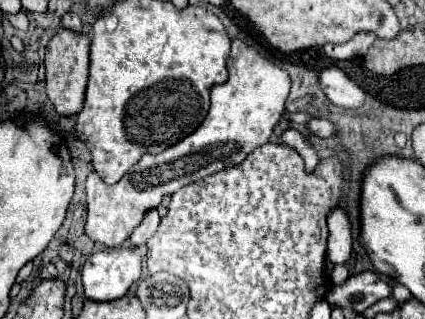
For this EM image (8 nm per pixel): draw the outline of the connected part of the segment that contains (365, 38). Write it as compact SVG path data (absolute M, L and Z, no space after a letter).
M358 33L348 43L324 45L324 51L334 61L346 61L346 59L354 59L354 57L364 55L368 51L368 47L374 43L374 39L376 39L376 33Z

